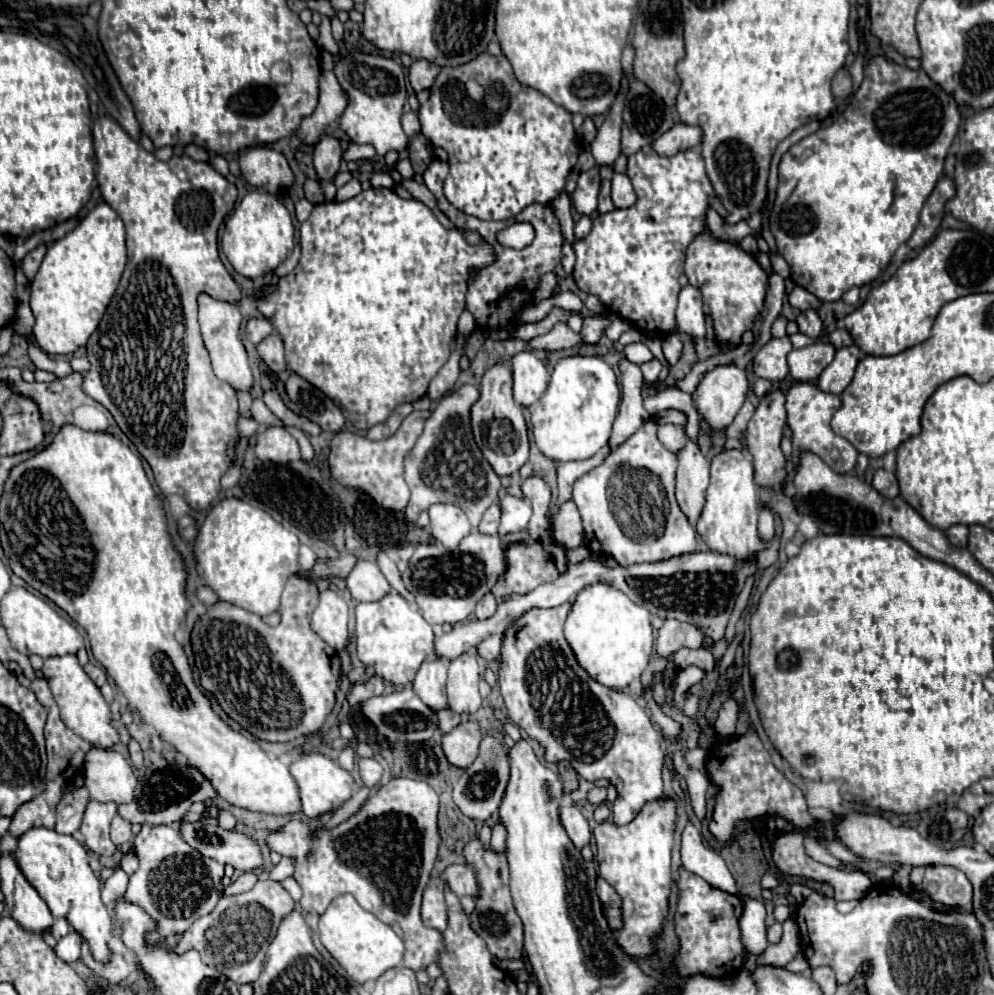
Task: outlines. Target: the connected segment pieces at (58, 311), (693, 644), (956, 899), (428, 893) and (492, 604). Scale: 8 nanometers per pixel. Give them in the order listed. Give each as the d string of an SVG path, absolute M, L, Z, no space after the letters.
M98 204L72 232L54 242L32 280L32 334L46 354L74 354L98 328L126 266L124 224L106 204Z
M668 618L664 620L664 626L658 630L658 640L656 640L656 652L660 656L668 656L676 652L678 648L700 648L704 646L704 636L702 632L686 622Z
M928 866L924 890L934 902L946 906L966 906L972 902L972 886L966 874L950 866Z
M430 884L424 890L422 900L422 922L430 928L436 928L444 932L446 928L446 902L444 902L444 890L436 884Z
M486 594L486 596L478 602L474 614L476 614L478 620L488 620L488 616L494 616L494 614L496 614L496 600L494 600L494 596L492 596L492 594Z

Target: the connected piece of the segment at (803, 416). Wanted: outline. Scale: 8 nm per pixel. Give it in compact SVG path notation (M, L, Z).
M810 382L794 384L788 390L788 394L786 394L786 410L788 410L788 426L792 430L792 462L794 462L794 470L800 466L800 454L802 452L812 452L812 454L820 456L838 474L848 474L848 472L854 470L856 460L858 460L858 450L848 440L838 436L830 426L830 420L832 420L834 412L840 408L840 404L842 404L840 396L822 392L816 384L810 384Z

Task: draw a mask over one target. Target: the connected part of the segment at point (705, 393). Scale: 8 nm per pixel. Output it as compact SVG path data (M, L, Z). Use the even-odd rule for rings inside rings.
M720 364L702 378L692 400L708 426L712 430L722 430L734 420L748 390L748 376L742 368L734 364Z

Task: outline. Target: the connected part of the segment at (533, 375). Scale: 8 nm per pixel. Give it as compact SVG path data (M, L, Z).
M520 352L512 358L514 400L520 406L532 406L540 400L548 386L548 372L544 362L534 352Z

